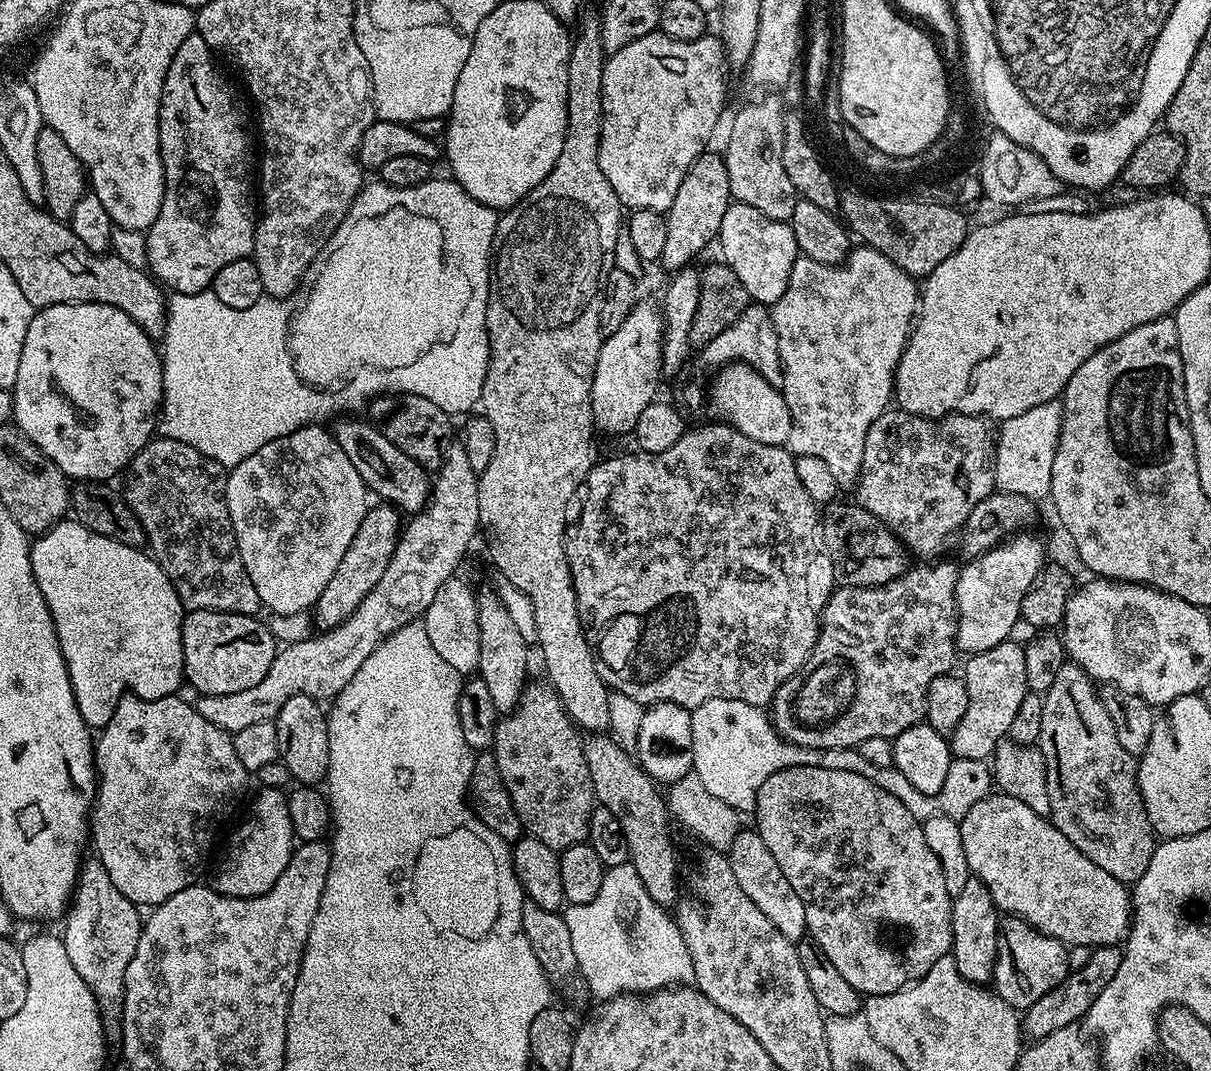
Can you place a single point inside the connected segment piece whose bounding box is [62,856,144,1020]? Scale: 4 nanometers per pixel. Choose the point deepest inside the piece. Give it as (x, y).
(103, 927)

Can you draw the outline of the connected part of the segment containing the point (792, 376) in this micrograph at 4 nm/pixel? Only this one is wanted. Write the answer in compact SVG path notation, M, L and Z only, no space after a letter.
M856 246L848 253L848 259L841 264L824 265L822 262L814 262L812 258L797 255L794 266L790 270L790 282L786 286L786 294L778 298L778 302L771 305L772 321L778 334L778 354L782 365L782 391L786 406L790 406L790 434L786 445L789 452L797 458L813 456L824 463L826 471L832 475L832 480L842 487L851 489L860 476L862 466L862 450L866 446L866 434L870 426L882 413L889 411L894 400L894 385L896 382L896 367L900 361L900 355L908 345L910 329L914 324L914 317L918 312L918 284L912 275L902 270L886 254L867 246Z

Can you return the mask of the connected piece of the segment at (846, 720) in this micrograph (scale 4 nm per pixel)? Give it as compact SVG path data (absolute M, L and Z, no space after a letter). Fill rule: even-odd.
M909 570L901 575L898 579L894 579L890 581L890 583L886 583L880 585L878 588L846 588L839 587L829 595L827 603L824 605L824 612L821 616L821 626L820 626L820 636L816 640L815 651L809 656L807 663L805 664L805 671L801 670L799 672L795 672L793 676L791 676L786 683L784 683L781 688L779 688L774 694L774 698L772 699L770 705L770 719L773 724L776 726L776 731L780 733L781 736L784 737L785 740L789 740L791 744L797 744L798 746L802 746L803 748L838 748L838 747L846 747L846 748L856 748L857 745L865 742L868 738L878 738L884 737L888 739L895 739L898 733L901 733L902 730L908 729L910 726L919 723L926 714L925 710L925 698L928 696L928 686L930 682L934 680L934 678L942 675L947 675L953 671L952 668L952 659L955 656L958 656L958 649L955 645L955 635L956 635L956 595L955 595L955 587L956 587L956 577L957 573L953 572L915 572L915 570ZM834 665L838 666L839 675L840 675L840 696L834 696L834 690L832 692L826 692L824 690L824 686L822 686L822 682L824 682L824 678L818 682L818 678L814 676L818 670L824 670L824 668L833 668ZM810 714L814 714L814 722L810 724L810 720L800 720L800 718L810 718Z

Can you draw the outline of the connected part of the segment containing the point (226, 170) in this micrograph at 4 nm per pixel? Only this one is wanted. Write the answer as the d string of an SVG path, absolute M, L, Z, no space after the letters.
M191 32L186 38L186 42L182 42L182 46L178 46L178 50L170 62L170 70L164 79L164 89L160 99L160 153L162 154L162 166L164 167L164 198L162 200L162 210L158 210L158 218L148 227L146 233L148 241L144 244L144 252L148 255L147 271L165 289L171 290L173 288L171 291L176 294L194 294L195 292L205 291L211 285L214 274L218 274L218 270L222 270L222 266L226 266L235 260L246 260L251 257L256 238L258 196L254 189L258 184L258 152L256 156L255 150L252 149L252 132L254 136L254 128L253 125L252 128L248 125L248 116L244 113L239 98L232 93L231 86L224 81L223 74L216 69L215 59L217 60L217 57L214 55L213 49L209 48L199 32Z

